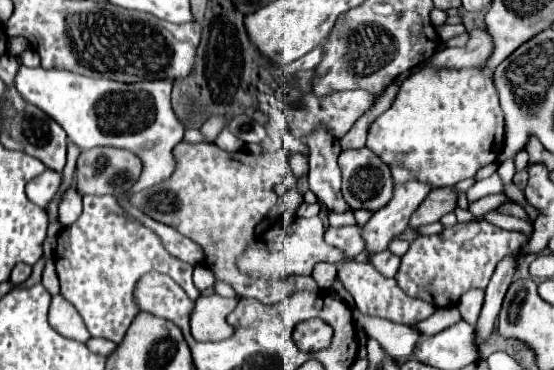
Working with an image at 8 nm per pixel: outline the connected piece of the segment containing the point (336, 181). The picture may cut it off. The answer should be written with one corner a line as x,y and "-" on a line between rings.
314,131
306,137
306,145
310,149
310,191
328,211
350,211
340,193
340,167
336,163
342,151
340,141
326,131

